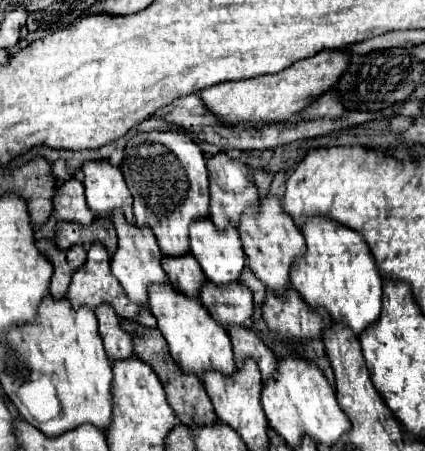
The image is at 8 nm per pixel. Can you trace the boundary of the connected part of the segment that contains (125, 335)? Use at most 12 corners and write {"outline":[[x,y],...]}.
{"outline":[[109,304],[97,306],[99,334],[111,360],[129,358],[133,340]]}

